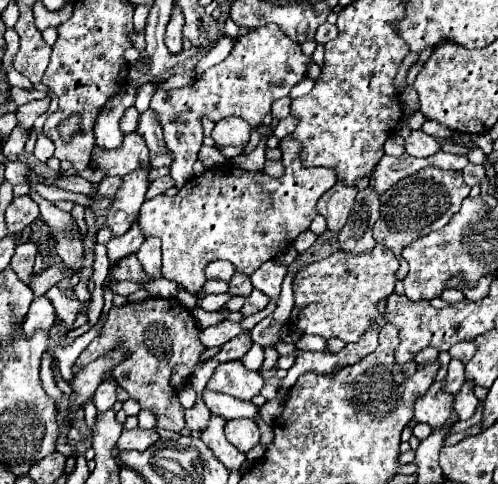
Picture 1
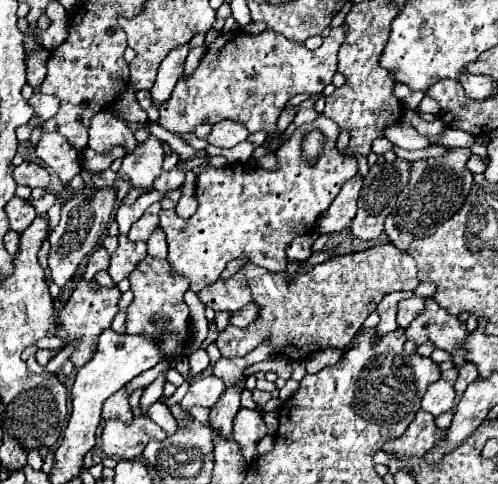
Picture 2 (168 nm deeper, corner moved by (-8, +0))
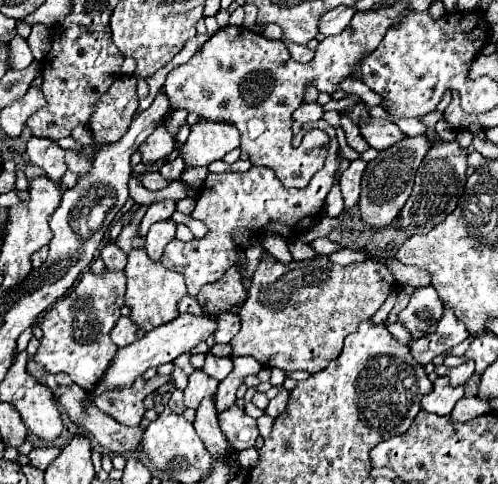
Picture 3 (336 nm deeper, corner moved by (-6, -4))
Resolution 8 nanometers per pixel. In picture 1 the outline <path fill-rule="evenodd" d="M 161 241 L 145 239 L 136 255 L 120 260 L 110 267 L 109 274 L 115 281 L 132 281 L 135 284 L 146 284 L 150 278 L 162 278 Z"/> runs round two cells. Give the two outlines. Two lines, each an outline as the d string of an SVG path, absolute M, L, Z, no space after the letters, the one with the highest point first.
M145 239L136 253L141 268L150 278L162 278L161 241L159 239Z
M136 255L128 256L127 259L122 259L120 263L111 266L109 274L115 281L132 281L135 284L150 282L150 276L141 268Z

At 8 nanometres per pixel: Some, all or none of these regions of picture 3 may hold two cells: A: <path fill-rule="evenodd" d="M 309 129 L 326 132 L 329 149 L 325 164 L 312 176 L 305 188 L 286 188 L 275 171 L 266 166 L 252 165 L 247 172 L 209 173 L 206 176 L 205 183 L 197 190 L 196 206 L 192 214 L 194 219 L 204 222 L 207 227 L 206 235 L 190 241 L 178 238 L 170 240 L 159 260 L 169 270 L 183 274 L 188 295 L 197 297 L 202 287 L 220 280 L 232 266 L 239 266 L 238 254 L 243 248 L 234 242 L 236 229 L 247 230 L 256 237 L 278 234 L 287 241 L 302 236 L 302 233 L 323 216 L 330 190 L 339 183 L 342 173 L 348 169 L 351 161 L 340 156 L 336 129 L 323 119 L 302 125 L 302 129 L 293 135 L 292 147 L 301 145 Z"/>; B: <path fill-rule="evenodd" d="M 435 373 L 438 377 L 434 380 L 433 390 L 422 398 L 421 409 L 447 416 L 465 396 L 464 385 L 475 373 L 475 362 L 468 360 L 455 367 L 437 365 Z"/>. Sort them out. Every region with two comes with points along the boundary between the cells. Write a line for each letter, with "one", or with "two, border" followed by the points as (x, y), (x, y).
A: one
B: two, border (438, 377), (444, 376), (452, 386), (461, 385), (463, 387)

